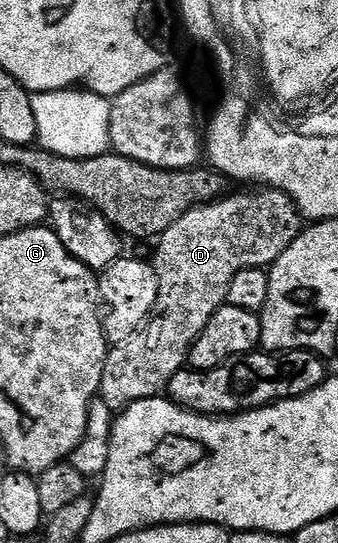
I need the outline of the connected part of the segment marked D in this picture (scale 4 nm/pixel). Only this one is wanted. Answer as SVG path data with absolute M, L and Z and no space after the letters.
M275 189L240 190L244 191L237 195L229 193L223 199L215 199L212 203L186 213L186 217L178 217L178 221L174 221L166 233L158 236L154 258L158 277L156 308L141 330L109 350L99 396L110 408L123 409L143 399L157 398L167 388L174 373L185 370L190 349L194 341L198 341L202 329L210 325L210 317L214 317L214 313L227 304L230 281L234 281L234 276L242 273L242 269L271 268L300 236L302 216L296 208L296 202L286 193Z

